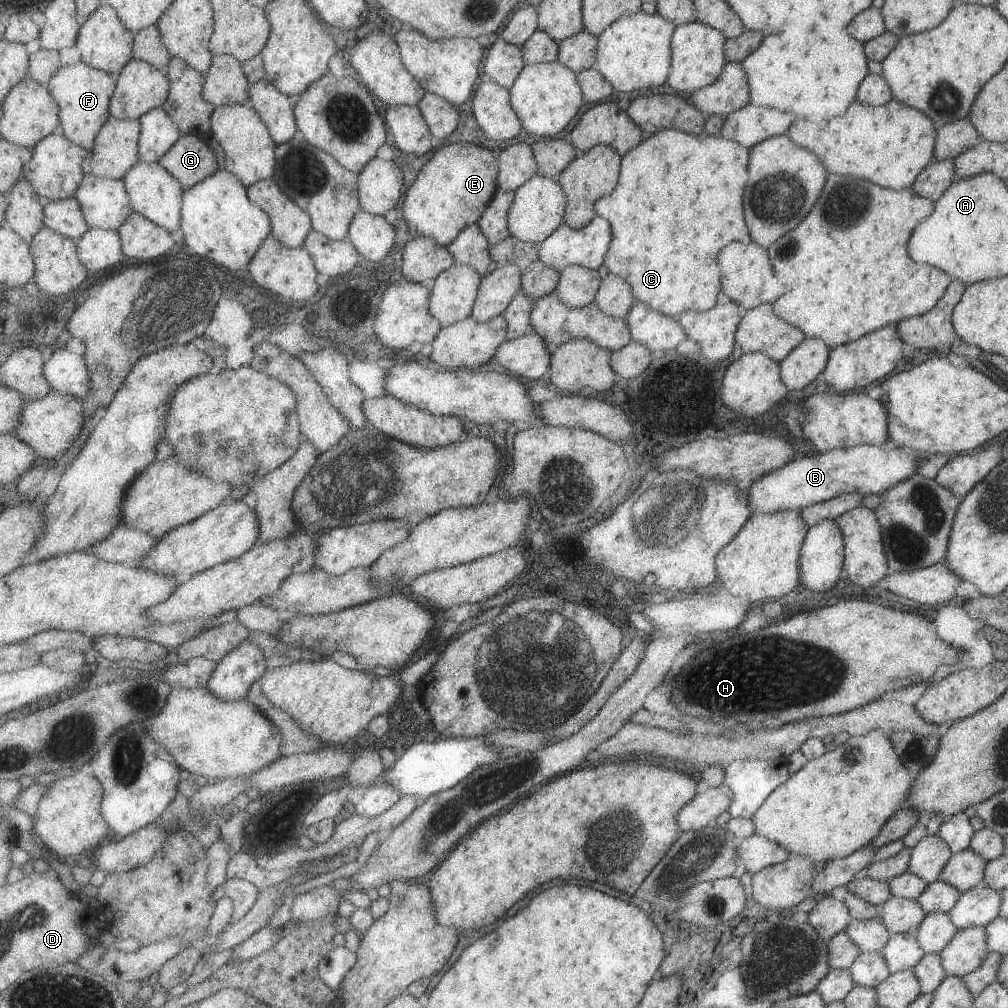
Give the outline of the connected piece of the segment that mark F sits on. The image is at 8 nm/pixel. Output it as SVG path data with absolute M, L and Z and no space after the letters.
M81 59L75 64L67 64L51 78L47 85L50 93L59 103L63 134L71 142L81 145L92 151L98 140L99 131L110 120L110 100L117 90L118 79L111 73L89 66Z

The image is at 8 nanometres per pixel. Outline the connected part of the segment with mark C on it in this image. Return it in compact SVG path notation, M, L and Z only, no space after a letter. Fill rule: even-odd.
M669 128L652 134L652 136L649 136L637 146L634 146L629 152L622 155L623 174L618 174L619 186L615 185L615 190L612 190L611 194L602 196L594 202L595 214L601 216L601 218L606 218L607 222L610 222L611 230L615 230L610 240L610 248L607 249L606 258L603 261L603 265L609 272L608 274L614 274L619 276L619 278L626 279L630 283L637 303L647 303L647 306L665 316L677 318L686 310L695 312L709 310L712 306L715 306L717 294L721 290L721 275L716 261L716 255L719 250L727 243L733 242L733 240L743 244L751 242L751 237L747 234L747 226L745 226L743 208L741 208L742 192L748 177L748 148L743 148L743 146L739 146L738 142L733 142L732 139L724 139L721 136L709 136L704 133L695 136L694 134L687 134L686 132ZM673 206L675 206L675 214L677 214L677 226L675 228L673 228Z

